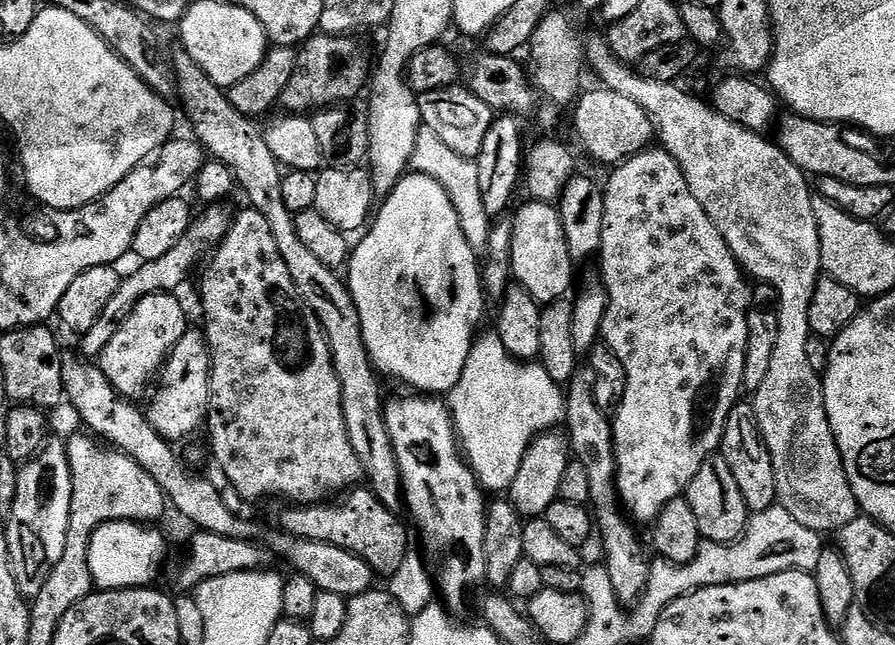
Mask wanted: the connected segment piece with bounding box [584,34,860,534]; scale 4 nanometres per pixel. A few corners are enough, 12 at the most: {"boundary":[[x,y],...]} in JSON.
{"boundary":[[619,60],[741,269],[776,291],[751,405],[779,507],[821,534],[860,503],[806,358],[822,278],[809,177],[767,135]]}

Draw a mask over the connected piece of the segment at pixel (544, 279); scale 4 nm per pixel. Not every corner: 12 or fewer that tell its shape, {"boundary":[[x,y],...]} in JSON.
{"boundary":[[528,200],[512,222],[512,275],[541,306],[574,261],[560,209]]}

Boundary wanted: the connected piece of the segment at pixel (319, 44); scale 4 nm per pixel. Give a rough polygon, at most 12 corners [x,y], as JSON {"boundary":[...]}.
{"boundary":[[351,35],[299,49],[279,107],[312,114],[370,84],[373,57]]}

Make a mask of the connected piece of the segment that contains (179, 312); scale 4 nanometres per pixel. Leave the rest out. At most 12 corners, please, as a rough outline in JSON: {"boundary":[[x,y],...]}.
{"boundary":[[175,295],[142,298],[98,367],[136,398],[189,331]]}

